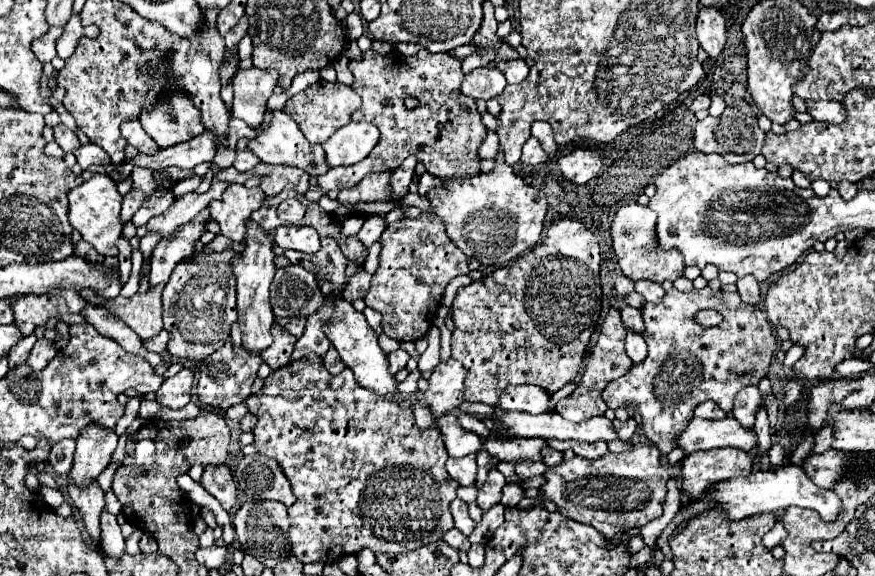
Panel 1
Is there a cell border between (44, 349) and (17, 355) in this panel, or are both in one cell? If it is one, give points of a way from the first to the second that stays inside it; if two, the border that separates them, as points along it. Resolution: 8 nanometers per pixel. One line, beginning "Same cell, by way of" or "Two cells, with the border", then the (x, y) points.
Two cells, with the border (26, 363), (27, 358), (29, 357), (29, 354), (31, 353), (31, 350), (33, 349), (33, 346), (37, 343), (38, 339)

